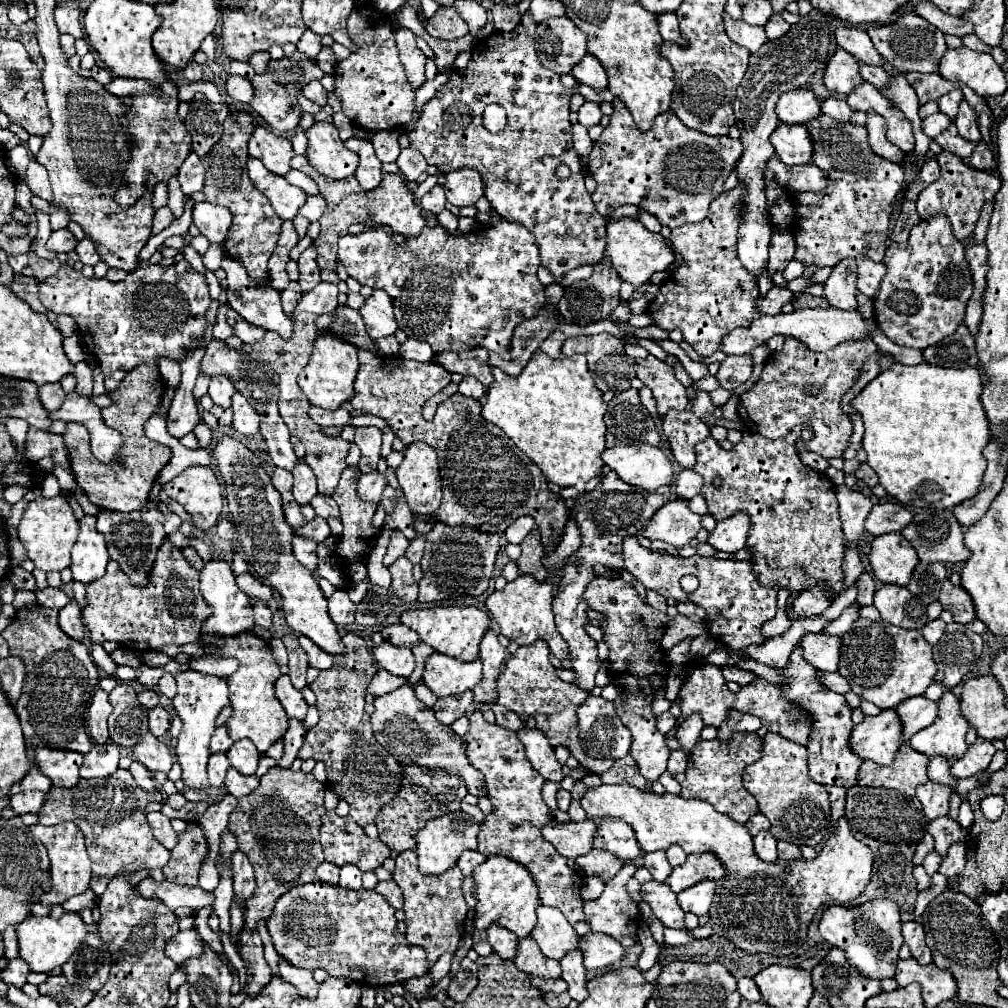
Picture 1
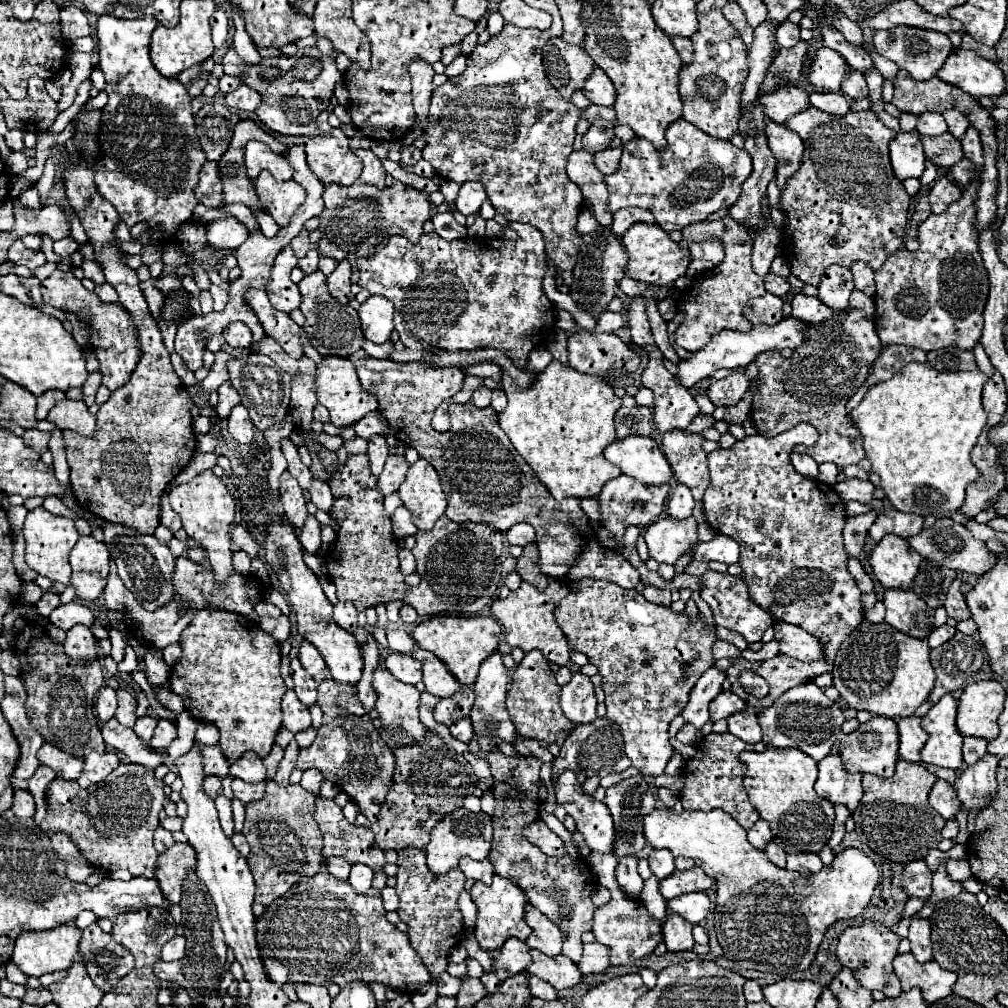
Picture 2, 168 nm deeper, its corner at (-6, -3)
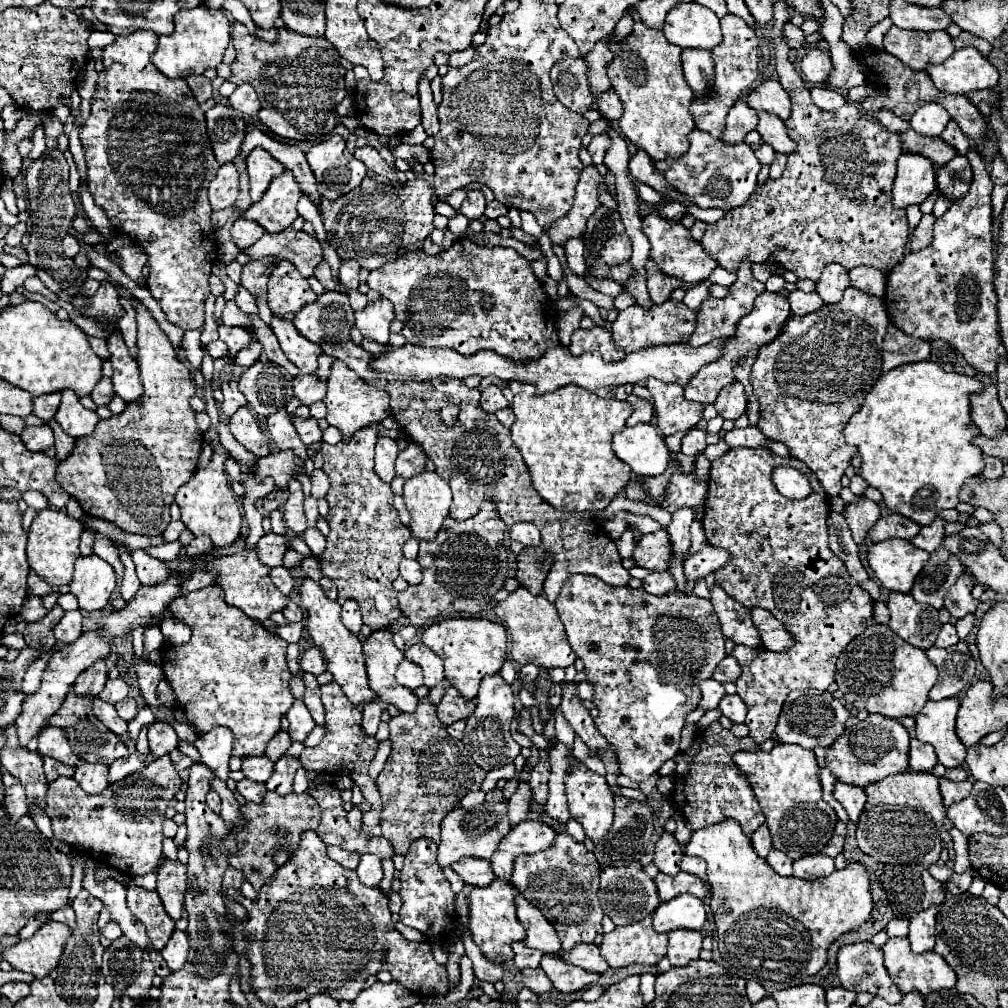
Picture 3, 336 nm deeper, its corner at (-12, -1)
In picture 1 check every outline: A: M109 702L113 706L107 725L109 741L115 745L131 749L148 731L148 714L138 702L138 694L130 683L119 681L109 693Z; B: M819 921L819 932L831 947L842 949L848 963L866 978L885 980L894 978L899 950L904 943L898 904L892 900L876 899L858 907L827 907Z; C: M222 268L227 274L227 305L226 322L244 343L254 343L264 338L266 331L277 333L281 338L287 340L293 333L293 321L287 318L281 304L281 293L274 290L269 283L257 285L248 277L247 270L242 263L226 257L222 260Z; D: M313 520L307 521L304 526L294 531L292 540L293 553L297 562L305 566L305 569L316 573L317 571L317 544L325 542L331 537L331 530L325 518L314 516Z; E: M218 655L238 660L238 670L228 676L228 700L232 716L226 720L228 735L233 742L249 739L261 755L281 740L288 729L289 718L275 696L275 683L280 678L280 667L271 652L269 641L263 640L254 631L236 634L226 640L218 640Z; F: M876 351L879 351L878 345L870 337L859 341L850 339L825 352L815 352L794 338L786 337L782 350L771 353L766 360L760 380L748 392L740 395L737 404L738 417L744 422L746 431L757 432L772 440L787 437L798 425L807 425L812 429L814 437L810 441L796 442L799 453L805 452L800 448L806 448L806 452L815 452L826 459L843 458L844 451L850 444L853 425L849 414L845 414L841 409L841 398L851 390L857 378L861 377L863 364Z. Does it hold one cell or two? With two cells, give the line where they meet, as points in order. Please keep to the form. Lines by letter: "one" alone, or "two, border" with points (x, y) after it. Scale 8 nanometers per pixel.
A: one
B: one
C: two, border (229, 308), (231, 307), (245, 320), (261, 327), (265, 331)
D: two, border (295, 531), (313, 539), (317, 543)
E: one
F: one

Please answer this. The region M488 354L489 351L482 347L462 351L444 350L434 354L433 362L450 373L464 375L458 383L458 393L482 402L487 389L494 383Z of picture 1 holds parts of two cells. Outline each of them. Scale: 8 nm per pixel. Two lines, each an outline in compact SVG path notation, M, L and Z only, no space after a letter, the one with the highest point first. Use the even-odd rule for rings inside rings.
M482 347L462 351L444 350L434 354L433 362L450 373L473 376L484 385L484 389L490 389L490 385L494 383L494 375L488 365L488 354L489 351Z
M473 376L464 377L461 382L458 383L458 393L468 398L474 398L474 400L483 401L487 389L484 389L484 385Z

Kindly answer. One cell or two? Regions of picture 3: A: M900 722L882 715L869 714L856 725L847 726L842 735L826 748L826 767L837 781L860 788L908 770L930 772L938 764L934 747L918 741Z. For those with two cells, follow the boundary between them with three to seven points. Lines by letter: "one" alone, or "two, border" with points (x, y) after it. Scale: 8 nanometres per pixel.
A: two, border (912, 735), (909, 741), (909, 769)

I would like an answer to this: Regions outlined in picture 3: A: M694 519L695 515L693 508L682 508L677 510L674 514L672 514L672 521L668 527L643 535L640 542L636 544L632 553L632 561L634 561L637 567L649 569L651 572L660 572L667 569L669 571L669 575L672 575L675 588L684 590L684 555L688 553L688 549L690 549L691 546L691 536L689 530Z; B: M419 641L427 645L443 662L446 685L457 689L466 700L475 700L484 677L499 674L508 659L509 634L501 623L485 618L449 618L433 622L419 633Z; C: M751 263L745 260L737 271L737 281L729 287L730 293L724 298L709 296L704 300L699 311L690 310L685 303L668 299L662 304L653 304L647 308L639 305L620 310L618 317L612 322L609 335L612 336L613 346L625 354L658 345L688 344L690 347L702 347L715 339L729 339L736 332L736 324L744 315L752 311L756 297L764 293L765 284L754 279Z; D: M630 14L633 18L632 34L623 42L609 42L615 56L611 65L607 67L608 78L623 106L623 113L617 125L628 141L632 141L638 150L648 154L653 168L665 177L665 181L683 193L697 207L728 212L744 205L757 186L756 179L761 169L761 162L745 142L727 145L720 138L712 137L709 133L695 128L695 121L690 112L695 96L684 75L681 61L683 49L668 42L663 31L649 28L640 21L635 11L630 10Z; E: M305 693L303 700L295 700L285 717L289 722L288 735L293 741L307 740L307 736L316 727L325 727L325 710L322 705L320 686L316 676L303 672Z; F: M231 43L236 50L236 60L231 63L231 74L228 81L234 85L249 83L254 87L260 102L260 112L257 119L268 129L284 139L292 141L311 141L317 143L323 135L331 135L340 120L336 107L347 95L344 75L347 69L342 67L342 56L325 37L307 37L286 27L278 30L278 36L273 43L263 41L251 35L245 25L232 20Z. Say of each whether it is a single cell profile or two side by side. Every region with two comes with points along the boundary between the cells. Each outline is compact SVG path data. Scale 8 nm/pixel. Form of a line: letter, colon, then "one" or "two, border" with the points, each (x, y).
A: two, border (665, 529), (669, 546), (666, 568)
B: one
C: two, border (697, 312), (694, 329), (687, 338), (686, 343)
D: two, border (695, 128), (687, 135), (689, 146), (683, 154), (677, 158), (669, 157), (652, 162)
E: two, border (303, 700), (303, 704), (317, 725)
F: one

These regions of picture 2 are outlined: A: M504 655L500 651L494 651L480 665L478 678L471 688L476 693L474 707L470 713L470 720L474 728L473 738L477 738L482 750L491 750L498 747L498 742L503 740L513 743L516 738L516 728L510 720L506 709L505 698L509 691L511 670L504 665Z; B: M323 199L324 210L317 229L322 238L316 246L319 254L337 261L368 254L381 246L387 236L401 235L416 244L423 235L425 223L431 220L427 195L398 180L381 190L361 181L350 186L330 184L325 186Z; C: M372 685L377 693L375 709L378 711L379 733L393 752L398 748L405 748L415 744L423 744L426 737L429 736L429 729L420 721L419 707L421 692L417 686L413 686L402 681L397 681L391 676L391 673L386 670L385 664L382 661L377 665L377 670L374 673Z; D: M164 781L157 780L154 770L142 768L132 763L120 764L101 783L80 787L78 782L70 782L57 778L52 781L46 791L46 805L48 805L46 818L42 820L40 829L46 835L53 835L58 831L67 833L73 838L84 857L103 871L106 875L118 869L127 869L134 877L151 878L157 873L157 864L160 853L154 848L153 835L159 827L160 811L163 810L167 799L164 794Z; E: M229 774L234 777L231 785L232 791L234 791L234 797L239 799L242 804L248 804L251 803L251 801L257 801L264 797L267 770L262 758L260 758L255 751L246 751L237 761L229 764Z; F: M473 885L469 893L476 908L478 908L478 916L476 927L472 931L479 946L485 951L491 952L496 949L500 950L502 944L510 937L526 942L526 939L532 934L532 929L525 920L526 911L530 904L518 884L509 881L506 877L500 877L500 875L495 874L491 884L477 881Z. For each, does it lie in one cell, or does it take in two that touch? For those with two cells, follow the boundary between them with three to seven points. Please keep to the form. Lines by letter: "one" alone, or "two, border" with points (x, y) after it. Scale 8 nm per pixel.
A: one
B: one
C: one
D: one
E: two, border (234, 778), (241, 778), (247, 782), (262, 780), (264, 782)
F: one

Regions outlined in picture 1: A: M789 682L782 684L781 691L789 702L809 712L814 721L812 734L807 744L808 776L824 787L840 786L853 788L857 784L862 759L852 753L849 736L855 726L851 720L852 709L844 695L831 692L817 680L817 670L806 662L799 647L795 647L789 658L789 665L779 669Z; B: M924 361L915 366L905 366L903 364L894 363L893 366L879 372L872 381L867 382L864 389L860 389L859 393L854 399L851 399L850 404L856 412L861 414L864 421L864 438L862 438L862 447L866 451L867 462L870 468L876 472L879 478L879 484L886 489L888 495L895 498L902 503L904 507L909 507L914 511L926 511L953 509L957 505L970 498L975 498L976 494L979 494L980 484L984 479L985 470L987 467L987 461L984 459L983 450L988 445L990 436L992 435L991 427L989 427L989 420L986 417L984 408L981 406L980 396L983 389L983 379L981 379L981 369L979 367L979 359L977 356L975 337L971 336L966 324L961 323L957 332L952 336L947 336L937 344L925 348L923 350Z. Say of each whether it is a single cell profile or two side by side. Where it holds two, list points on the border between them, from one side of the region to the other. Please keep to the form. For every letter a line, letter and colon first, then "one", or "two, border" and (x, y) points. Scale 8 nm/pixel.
A: one
B: two, border (924, 361), (946, 367), (978, 367)

